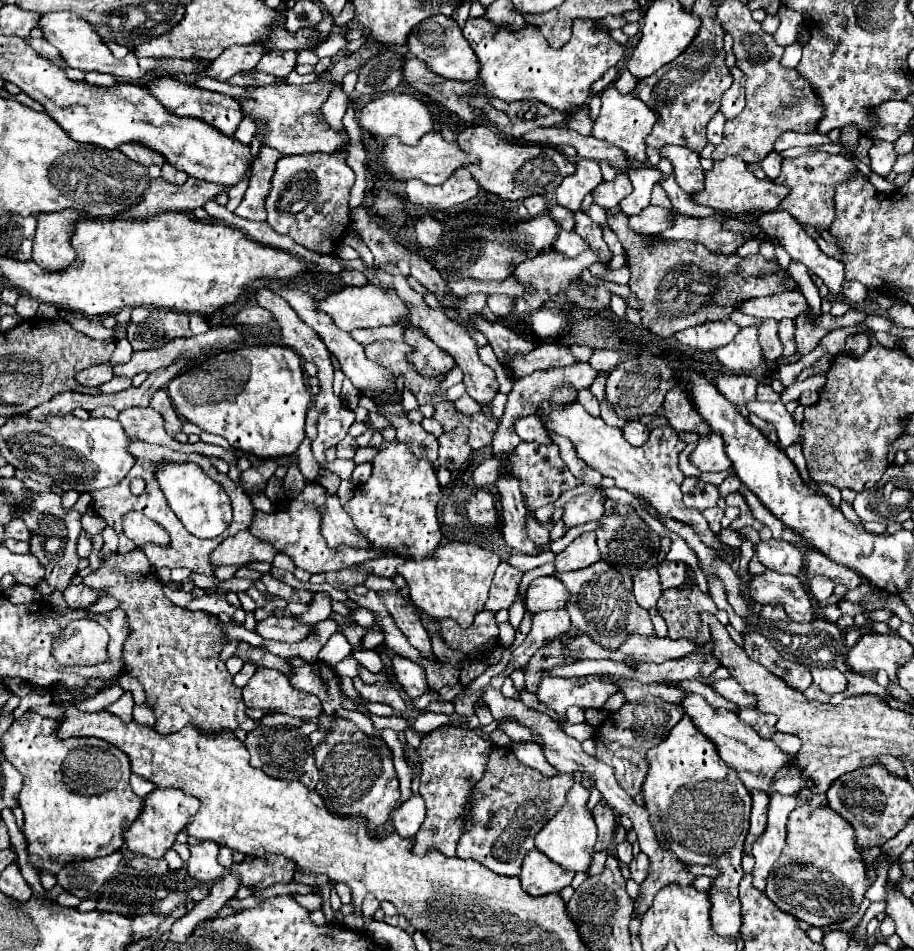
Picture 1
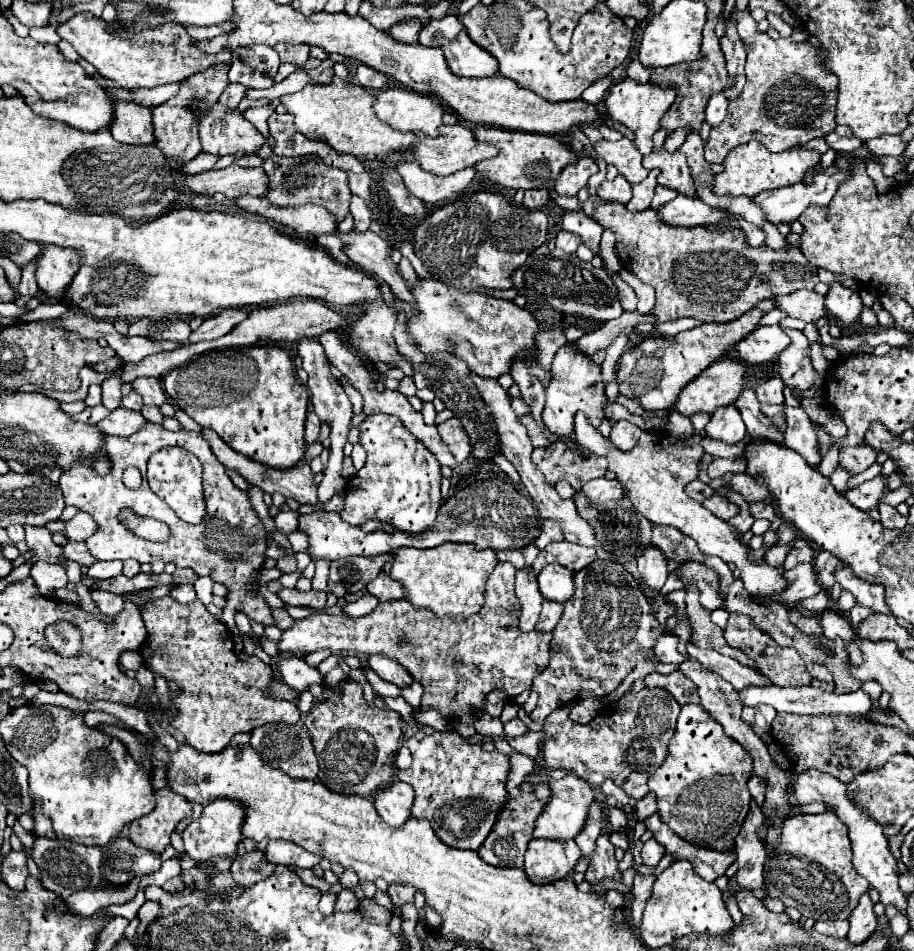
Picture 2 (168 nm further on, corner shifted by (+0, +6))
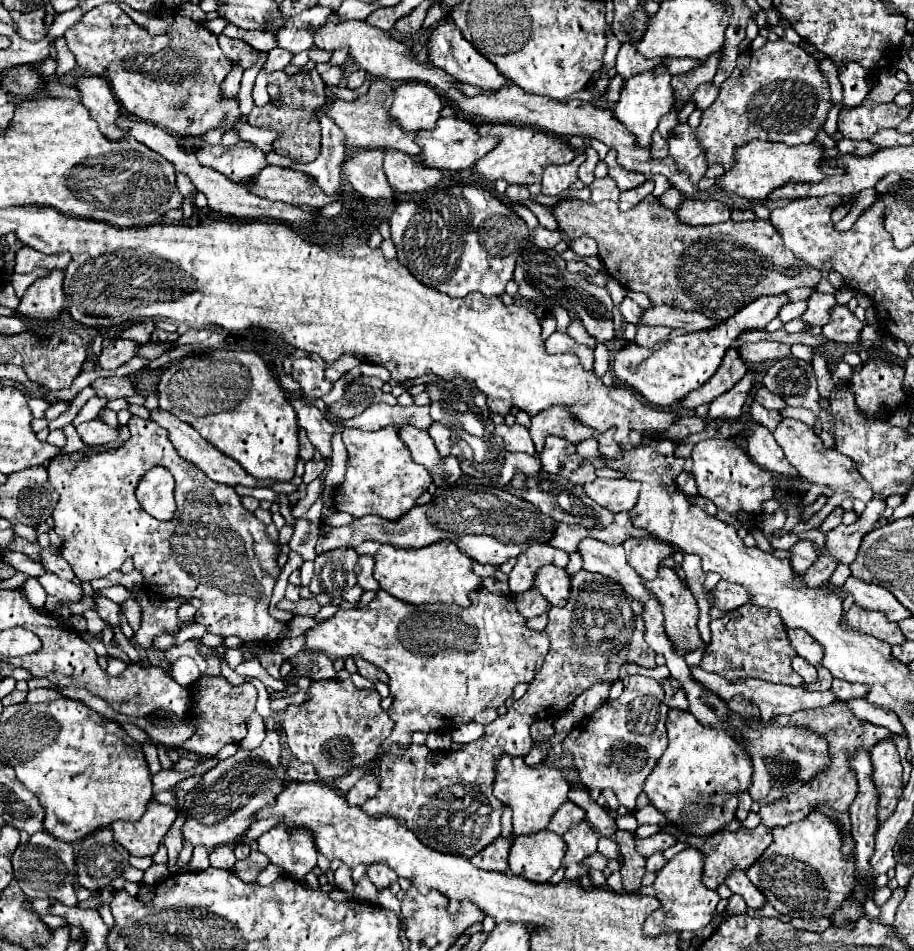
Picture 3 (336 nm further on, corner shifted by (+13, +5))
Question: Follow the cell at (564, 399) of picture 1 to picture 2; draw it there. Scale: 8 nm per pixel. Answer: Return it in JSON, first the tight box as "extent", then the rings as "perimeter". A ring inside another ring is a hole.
{"extent":[543,343,607,435],"perimeter":[[[565,343],[553,359],[551,365],[553,371],[553,381],[547,387],[547,401],[543,407],[543,425],[549,433],[553,435],[573,435],[573,419],[579,411],[585,413],[589,423],[593,427],[599,427],[601,421],[605,419],[605,405],[607,405],[607,395],[605,395],[605,383],[601,379],[601,367],[593,363],[591,357],[585,357],[583,353],[577,353],[577,349],[569,349],[569,343]]]}

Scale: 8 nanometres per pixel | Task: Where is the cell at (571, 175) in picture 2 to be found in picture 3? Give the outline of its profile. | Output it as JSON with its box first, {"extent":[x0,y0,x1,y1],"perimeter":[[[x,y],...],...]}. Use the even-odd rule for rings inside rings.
{"extent":[542,153,586,196],"perimeter":[[[584,153],[578,154],[570,164],[564,166],[548,166],[542,178],[542,194],[546,196],[560,196],[568,190],[570,184],[578,180],[578,168],[586,160]]]}

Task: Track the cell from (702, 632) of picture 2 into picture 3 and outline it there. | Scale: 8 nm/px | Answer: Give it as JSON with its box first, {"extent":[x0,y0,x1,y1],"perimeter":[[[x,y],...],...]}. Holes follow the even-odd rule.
{"extent":[644,568,704,652],"perimeter":[[[660,568],[660,574],[652,582],[644,582],[644,586],[648,586],[648,590],[652,590],[660,598],[660,604],[662,604],[662,610],[664,610],[664,618],[666,618],[666,634],[672,640],[674,648],[680,650],[680,652],[694,652],[694,650],[704,648],[704,642],[700,640],[700,632],[696,628],[700,610],[698,610],[694,594],[680,580],[680,576],[672,568]]]}

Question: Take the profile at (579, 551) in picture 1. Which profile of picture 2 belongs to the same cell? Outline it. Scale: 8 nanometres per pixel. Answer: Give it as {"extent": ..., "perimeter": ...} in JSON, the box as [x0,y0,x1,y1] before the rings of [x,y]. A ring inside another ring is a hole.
{"extent":[531,541,595,575],"perimeter":[[[561,541],[561,543],[549,543],[533,561],[531,569],[533,575],[539,575],[539,571],[549,565],[549,563],[557,563],[563,565],[567,569],[573,571],[581,571],[583,567],[591,565],[595,561],[595,549],[591,547],[583,547],[583,545],[573,545],[569,541]]]}

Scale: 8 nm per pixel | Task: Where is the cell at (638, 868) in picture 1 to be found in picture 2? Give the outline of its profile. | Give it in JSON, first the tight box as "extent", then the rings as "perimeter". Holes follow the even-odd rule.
{"extent":[641,839,665,867],"perimeter":[[[649,839],[649,841],[643,845],[643,851],[641,851],[643,865],[647,865],[647,867],[655,867],[655,865],[661,861],[663,855],[665,855],[665,847],[663,847],[659,841]]]}

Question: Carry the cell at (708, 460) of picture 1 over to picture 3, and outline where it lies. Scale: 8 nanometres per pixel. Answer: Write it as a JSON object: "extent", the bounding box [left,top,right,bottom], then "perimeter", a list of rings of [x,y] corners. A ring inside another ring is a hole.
{"extent":[708,372,754,420],"perimeter":[[[748,372],[728,394],[724,394],[722,398],[716,398],[710,404],[708,418],[710,420],[736,420],[742,414],[742,406],[752,388],[752,376],[754,374]]]}

